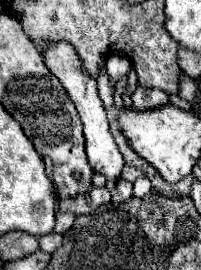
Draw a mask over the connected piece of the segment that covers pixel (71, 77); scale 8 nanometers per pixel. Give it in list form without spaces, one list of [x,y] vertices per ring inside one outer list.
[[[50,44],[50,48],[44,52],[44,62],[50,68],[50,72],[60,80],[60,84],[66,88],[68,96],[72,98],[80,120],[84,124],[84,138],[86,138],[86,154],[88,154],[88,162],[92,166],[92,170],[96,174],[102,174],[106,178],[106,182],[114,182],[120,178],[122,166],[124,166],[124,158],[118,150],[118,146],[114,144],[114,138],[108,130],[108,120],[106,120],[106,110],[98,98],[96,92],[96,82],[90,76],[84,76],[82,68],[80,68],[80,60],[76,60],[76,52],[72,52],[70,44]]]

